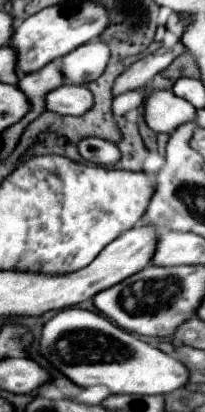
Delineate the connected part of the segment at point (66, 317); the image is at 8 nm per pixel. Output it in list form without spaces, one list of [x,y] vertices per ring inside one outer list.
[[[65,308],[57,312],[45,326],[39,338],[39,354],[57,368],[63,376],[67,376],[73,384],[81,388],[89,388],[95,384],[107,386],[113,394],[169,394],[179,386],[187,384],[187,368],[175,360],[173,356],[163,354],[159,348],[141,342],[137,336],[121,330],[119,326],[111,324],[105,316],[81,308]]]

